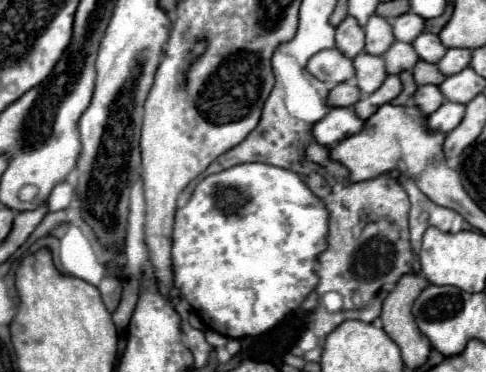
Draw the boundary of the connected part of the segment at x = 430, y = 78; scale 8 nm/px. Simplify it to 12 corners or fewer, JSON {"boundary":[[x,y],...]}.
{"boundary":[[419,60],[413,78],[417,86],[439,86],[445,76],[435,64]]}

